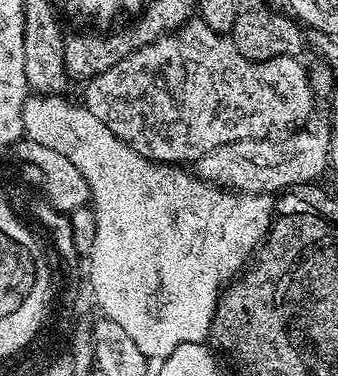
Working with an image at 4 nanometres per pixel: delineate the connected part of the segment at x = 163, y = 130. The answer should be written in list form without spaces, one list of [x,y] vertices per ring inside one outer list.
[[[193,18],[187,20],[176,31],[167,32],[165,36],[160,36],[154,42],[134,50],[126,58],[122,58],[122,62],[114,62],[114,66],[110,66],[110,70],[102,70],[102,74],[92,77],[83,85],[84,97],[82,97],[82,103],[85,108],[90,110],[90,114],[94,114],[94,118],[98,118],[98,122],[103,122],[108,129],[114,130],[114,134],[118,134],[118,138],[122,142],[126,142],[126,146],[130,146],[147,160],[155,160],[158,164],[184,166],[189,163],[187,160],[199,162],[206,154],[218,150],[218,146],[226,146],[230,142],[242,142],[243,140],[263,140],[271,137],[275,133],[272,132],[275,128],[293,127],[292,129],[295,129],[297,126],[307,125],[309,123],[309,121],[307,122],[308,115],[312,112],[314,93],[309,69],[307,67],[304,69],[299,64],[300,62],[297,57],[286,55],[270,58],[268,61],[251,61],[250,58],[244,58],[235,49],[227,35],[215,32],[201,18]]]

